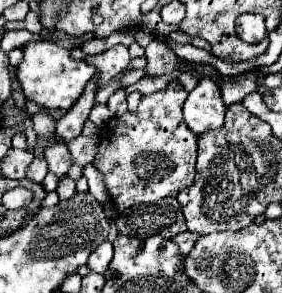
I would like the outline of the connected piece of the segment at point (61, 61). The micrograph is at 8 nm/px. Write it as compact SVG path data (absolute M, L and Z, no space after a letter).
M29 41L23 45L23 61L17 65L17 77L25 97L45 109L69 109L81 97L87 81L93 75L95 67L87 65L85 61L71 59L69 49L49 41Z

